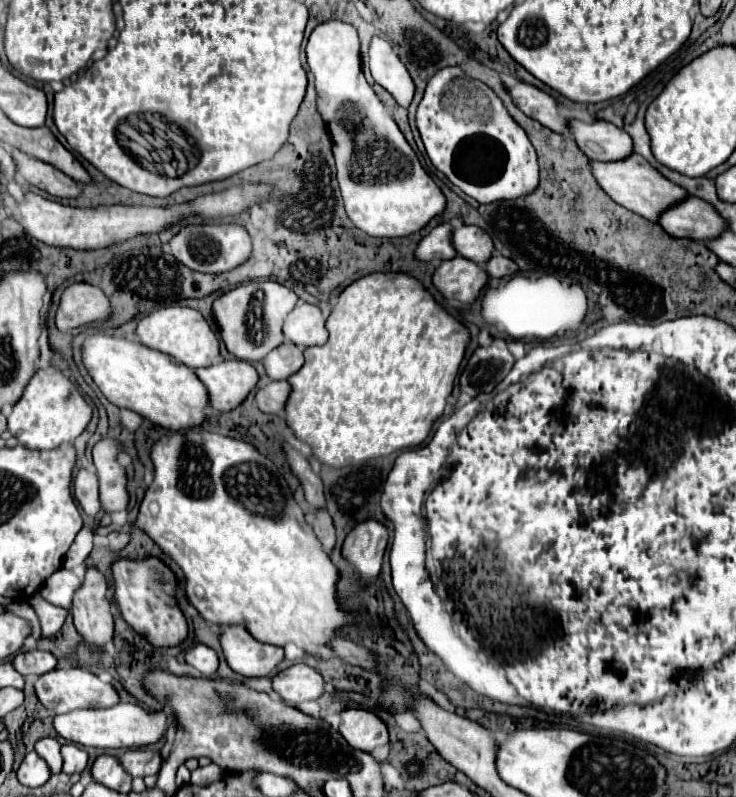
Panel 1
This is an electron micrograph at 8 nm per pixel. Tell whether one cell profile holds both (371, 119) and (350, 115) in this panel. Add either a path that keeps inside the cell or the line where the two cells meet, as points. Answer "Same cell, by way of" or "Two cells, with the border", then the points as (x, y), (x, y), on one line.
Same cell, by way of (364, 107)

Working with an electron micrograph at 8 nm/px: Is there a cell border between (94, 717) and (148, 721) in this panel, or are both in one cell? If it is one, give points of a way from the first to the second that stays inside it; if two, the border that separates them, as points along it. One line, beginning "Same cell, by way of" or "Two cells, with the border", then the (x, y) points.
Same cell, by way of (121, 719)

